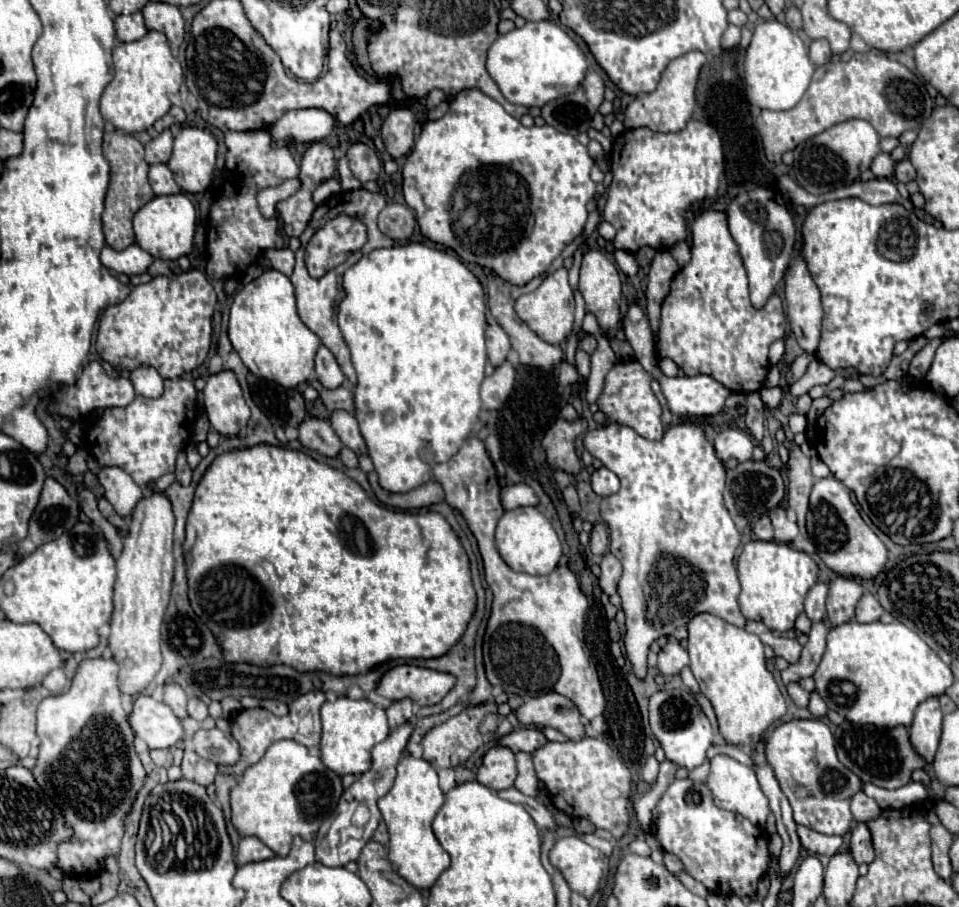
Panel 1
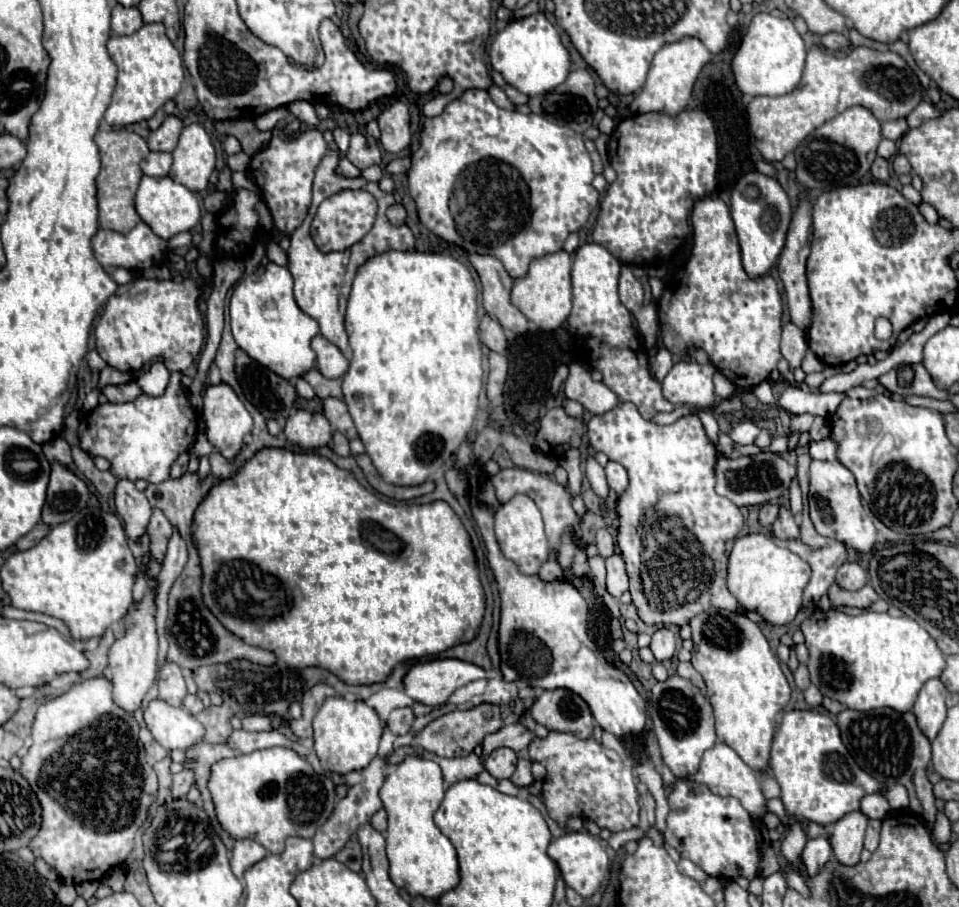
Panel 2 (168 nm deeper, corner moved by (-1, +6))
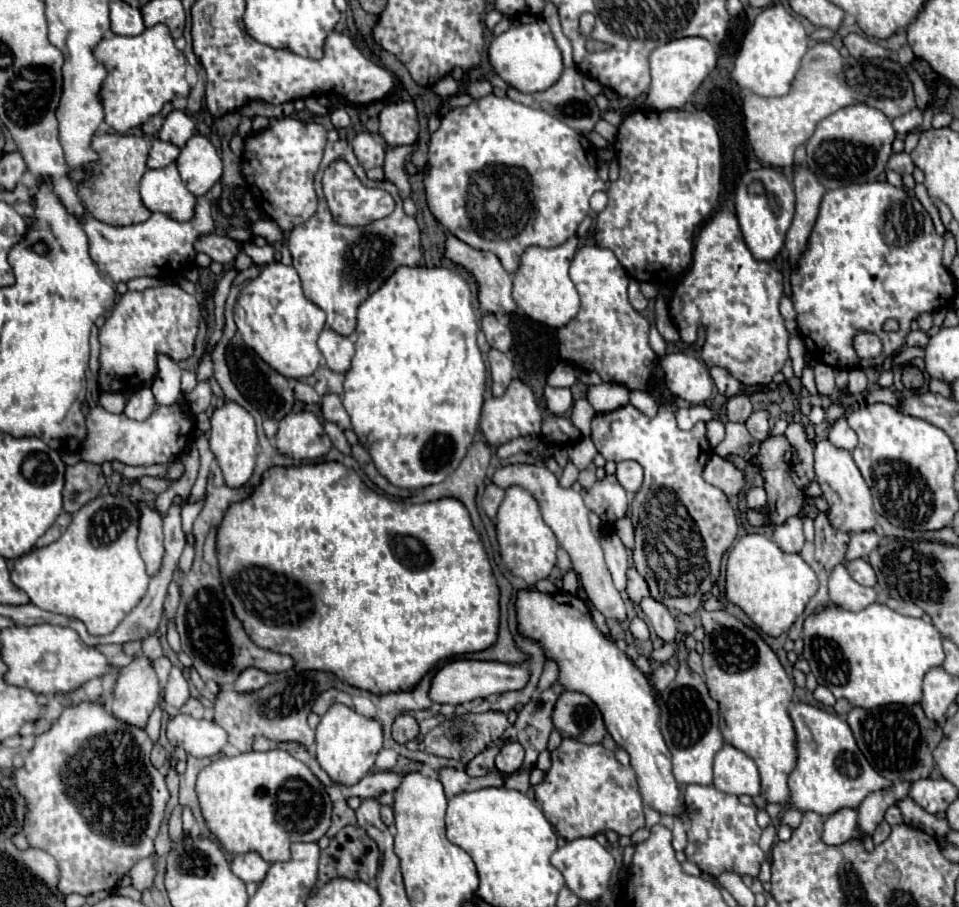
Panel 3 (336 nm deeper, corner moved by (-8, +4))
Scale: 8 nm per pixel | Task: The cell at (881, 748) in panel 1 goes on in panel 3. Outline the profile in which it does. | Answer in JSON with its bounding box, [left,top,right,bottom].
[848,704,942,782]

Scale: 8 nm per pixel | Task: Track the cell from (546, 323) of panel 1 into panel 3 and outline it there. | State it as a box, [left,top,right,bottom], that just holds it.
[514,234,580,328]

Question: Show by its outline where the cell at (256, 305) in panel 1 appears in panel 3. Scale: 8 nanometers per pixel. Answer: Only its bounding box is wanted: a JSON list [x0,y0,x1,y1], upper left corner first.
[234,262,326,378]

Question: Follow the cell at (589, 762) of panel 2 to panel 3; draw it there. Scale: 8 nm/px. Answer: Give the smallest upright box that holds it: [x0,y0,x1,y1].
[534,738,644,840]

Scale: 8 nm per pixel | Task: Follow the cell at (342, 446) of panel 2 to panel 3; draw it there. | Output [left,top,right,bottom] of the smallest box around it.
[324,422,350,454]

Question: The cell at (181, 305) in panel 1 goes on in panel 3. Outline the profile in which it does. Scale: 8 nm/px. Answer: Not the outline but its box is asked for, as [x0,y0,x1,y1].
[98,284,200,392]

